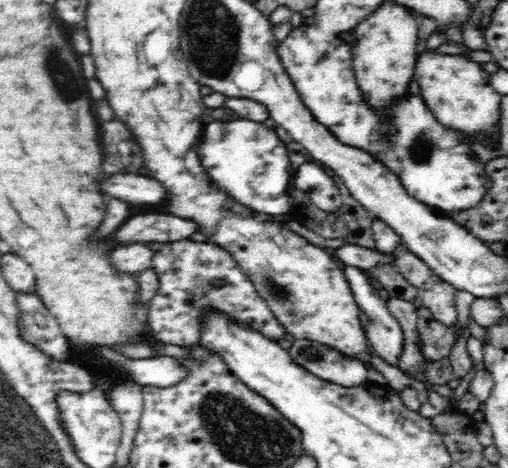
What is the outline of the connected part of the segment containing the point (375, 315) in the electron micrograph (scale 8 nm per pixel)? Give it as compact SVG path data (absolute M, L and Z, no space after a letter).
M345 265L342 269L344 270L344 275L352 290L357 306L361 312L367 315L368 324L364 327L364 331L368 342L372 346L372 350L385 362L395 367L399 355L403 350L402 340L404 334L399 321L387 309L387 303L381 298L379 289L374 288L373 284L371 284L371 280L369 279L371 276L366 271L353 265Z

